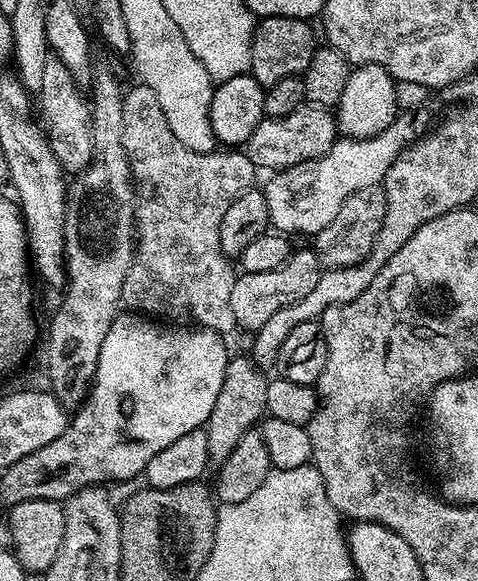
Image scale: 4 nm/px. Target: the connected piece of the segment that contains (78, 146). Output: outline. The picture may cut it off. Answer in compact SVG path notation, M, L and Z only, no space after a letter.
M55 55L46 59L42 74L42 87L38 90L38 113L46 126L46 143L54 151L65 174L75 175L92 162L94 139L92 138L92 105L82 90L81 82L70 75L66 63Z

